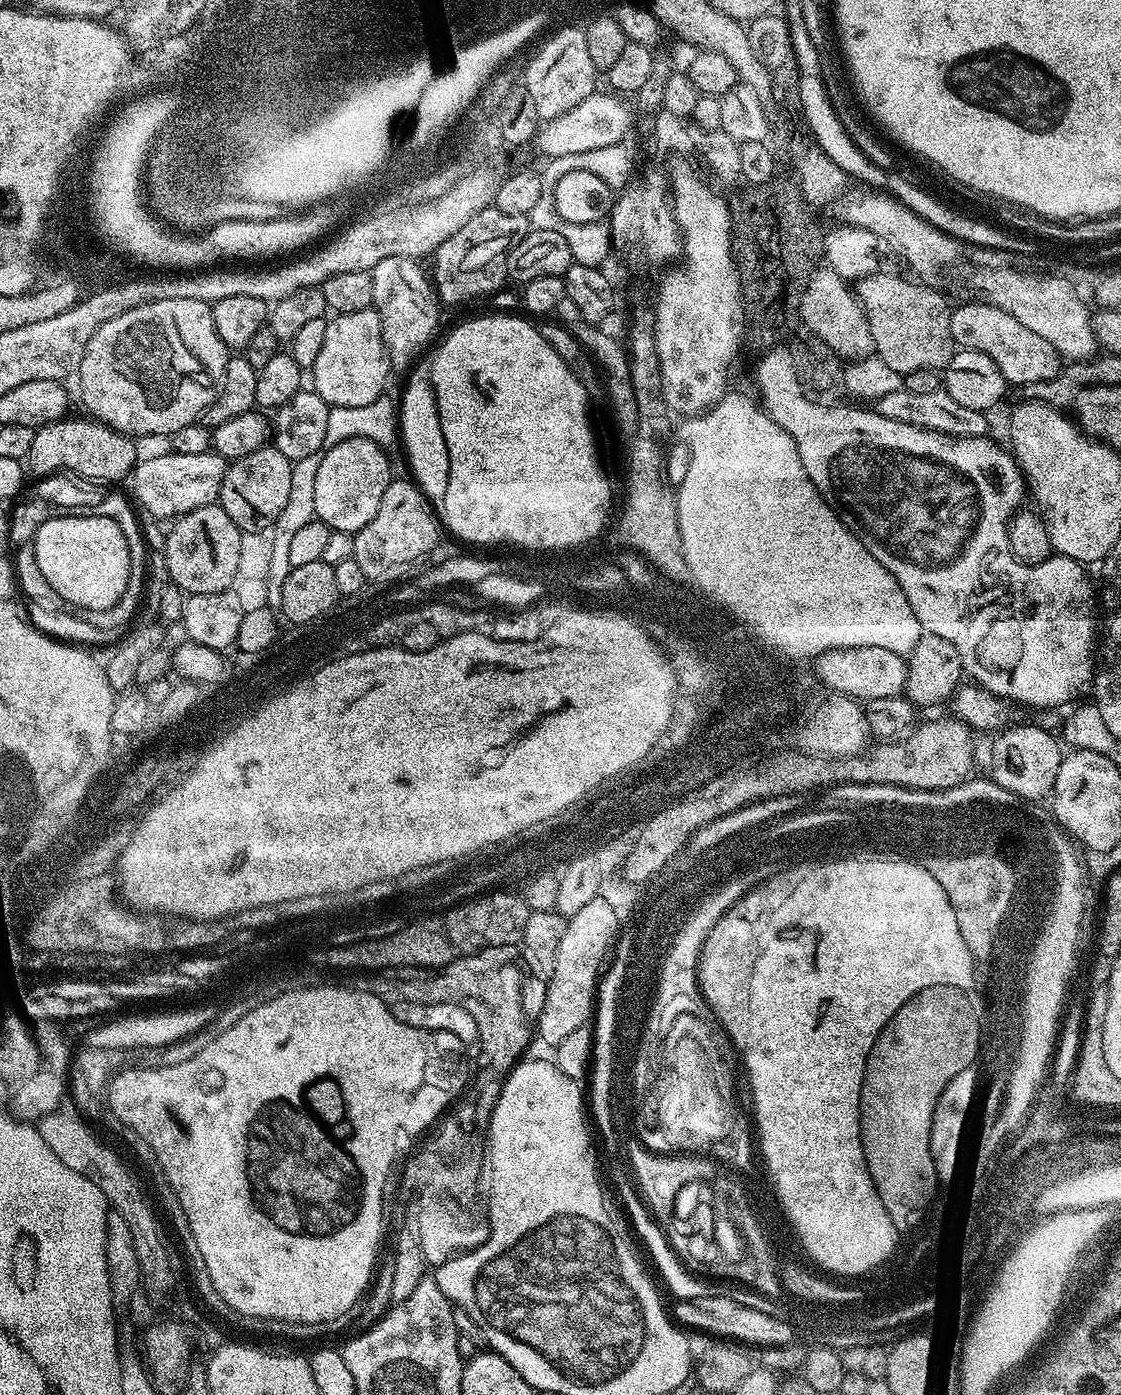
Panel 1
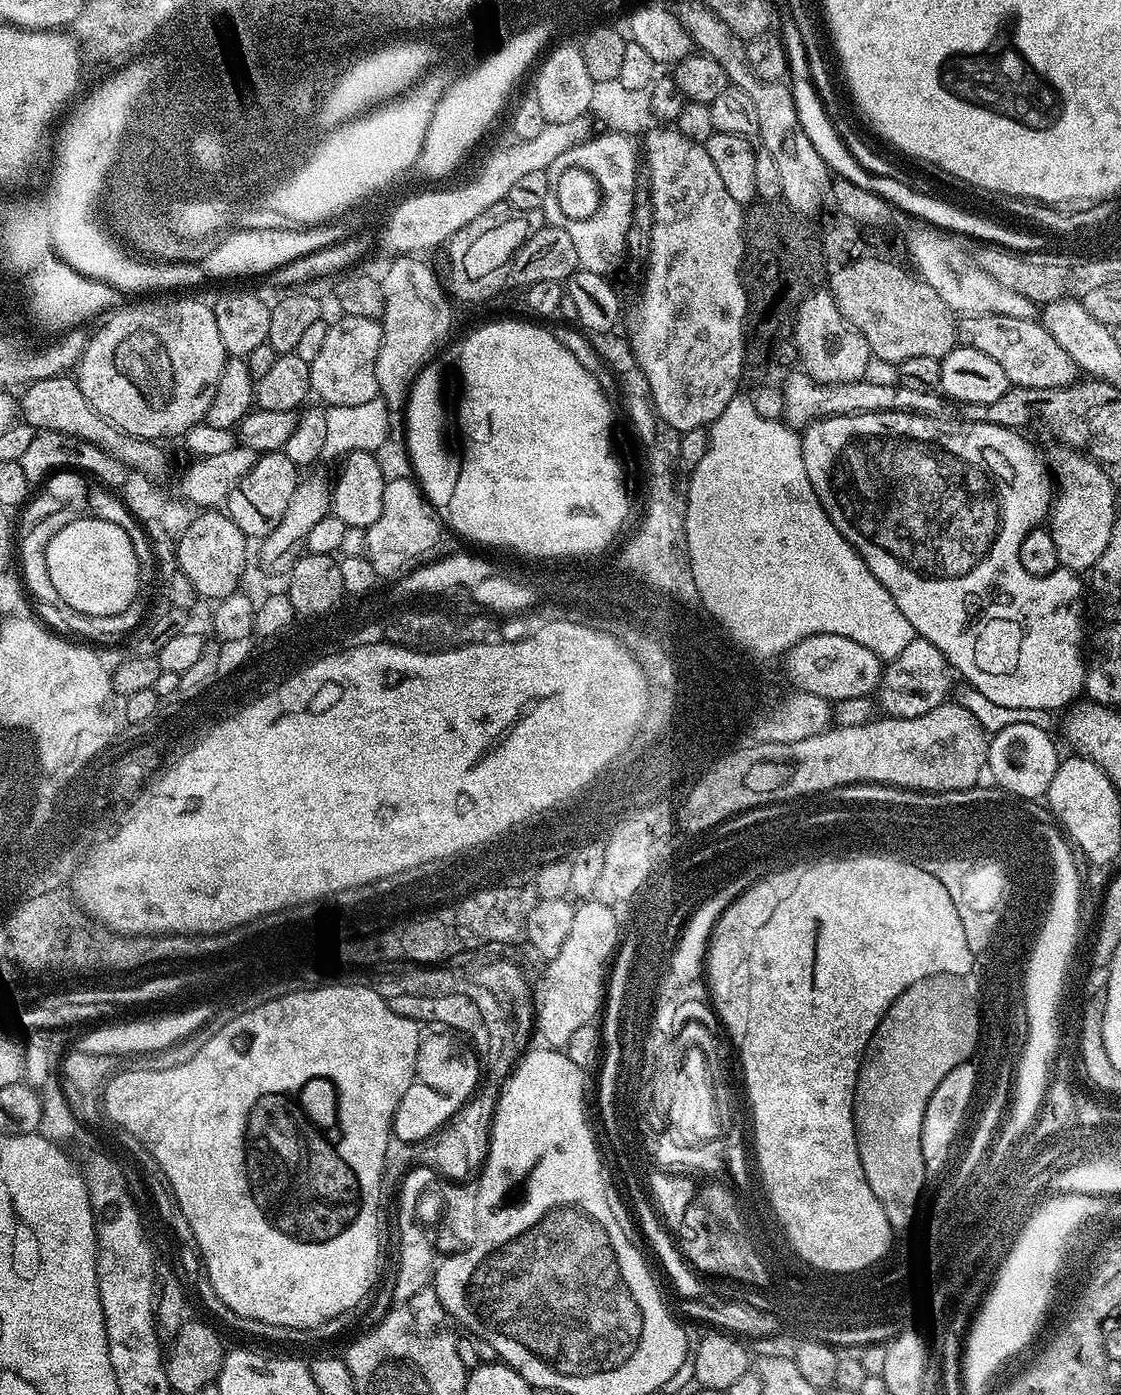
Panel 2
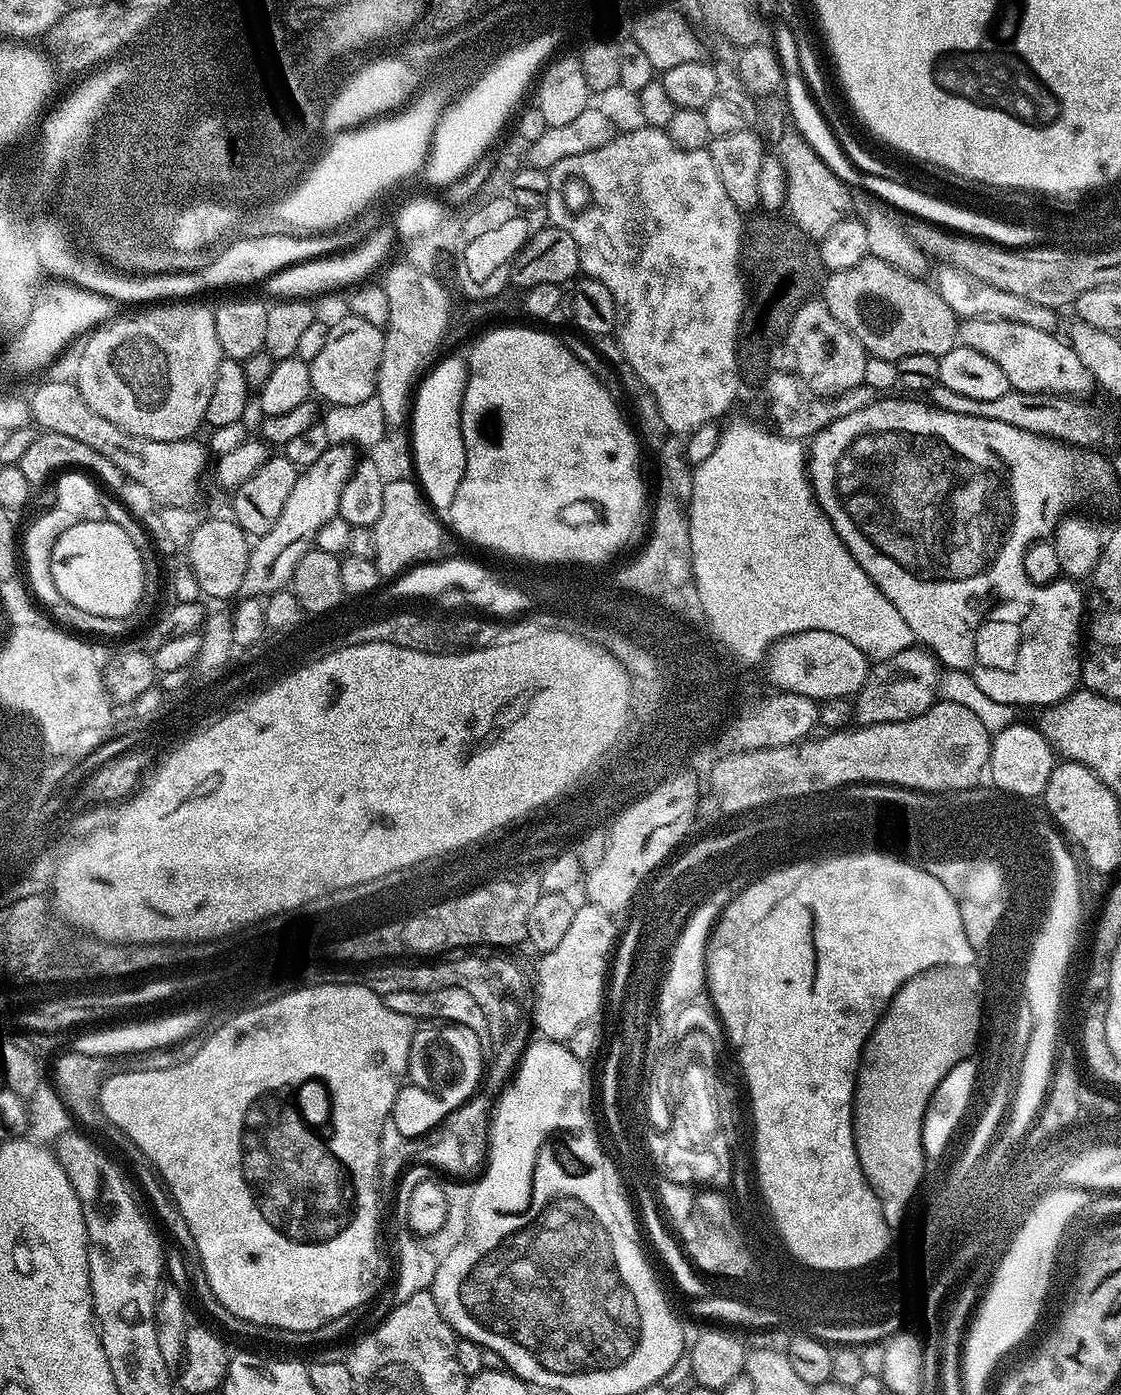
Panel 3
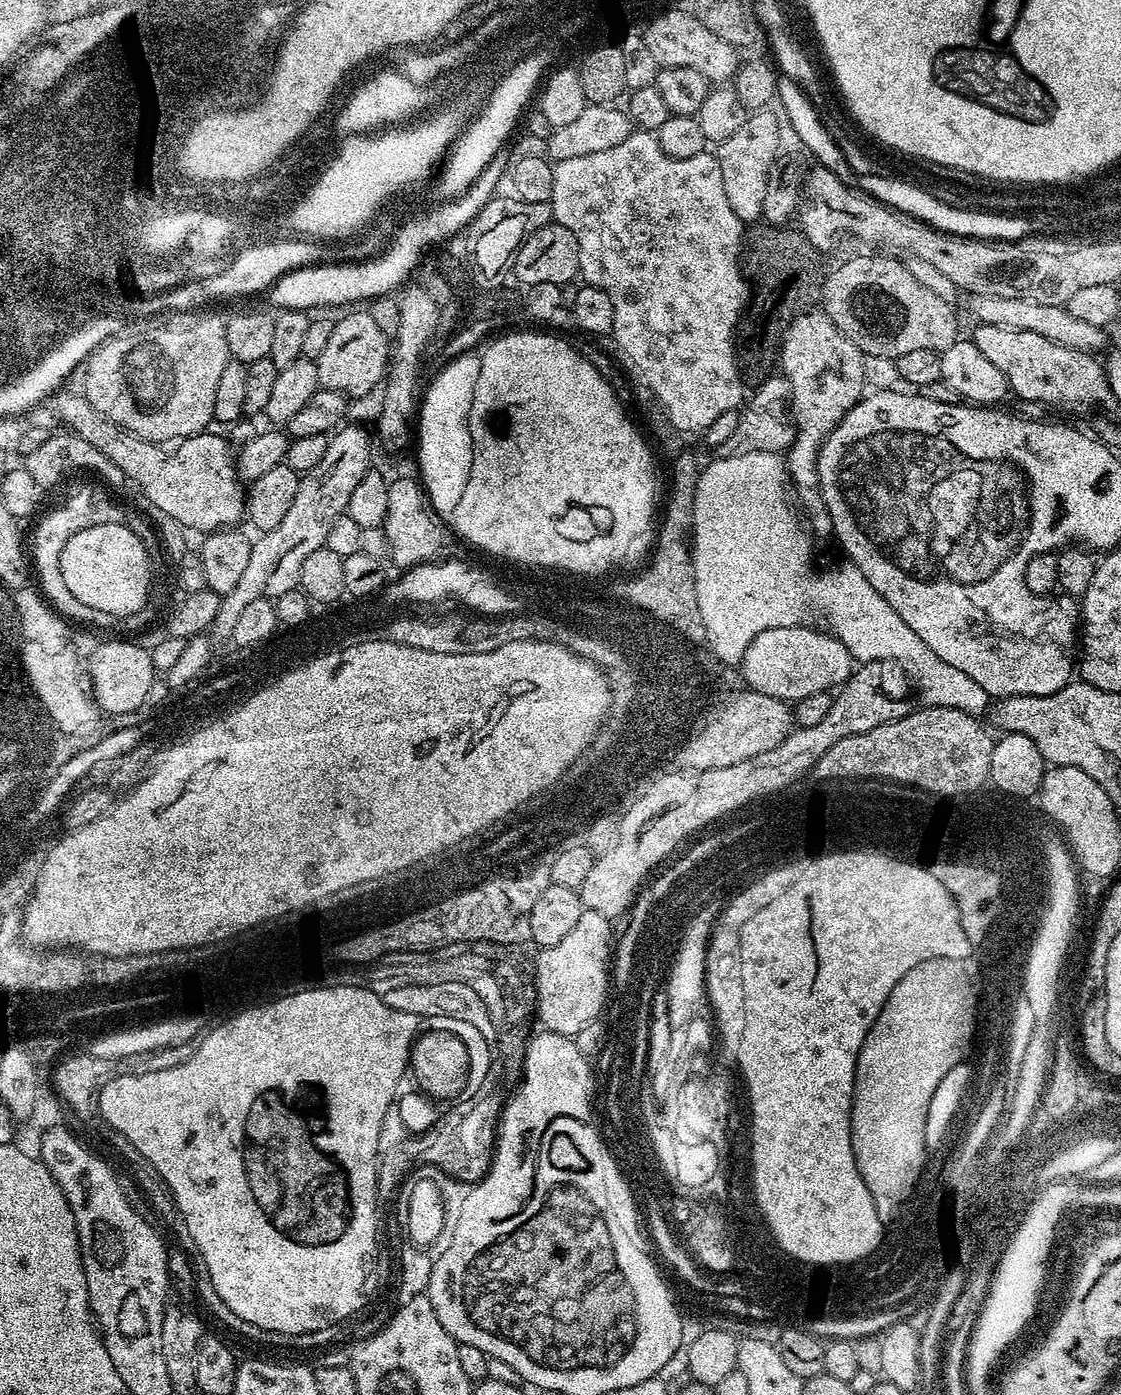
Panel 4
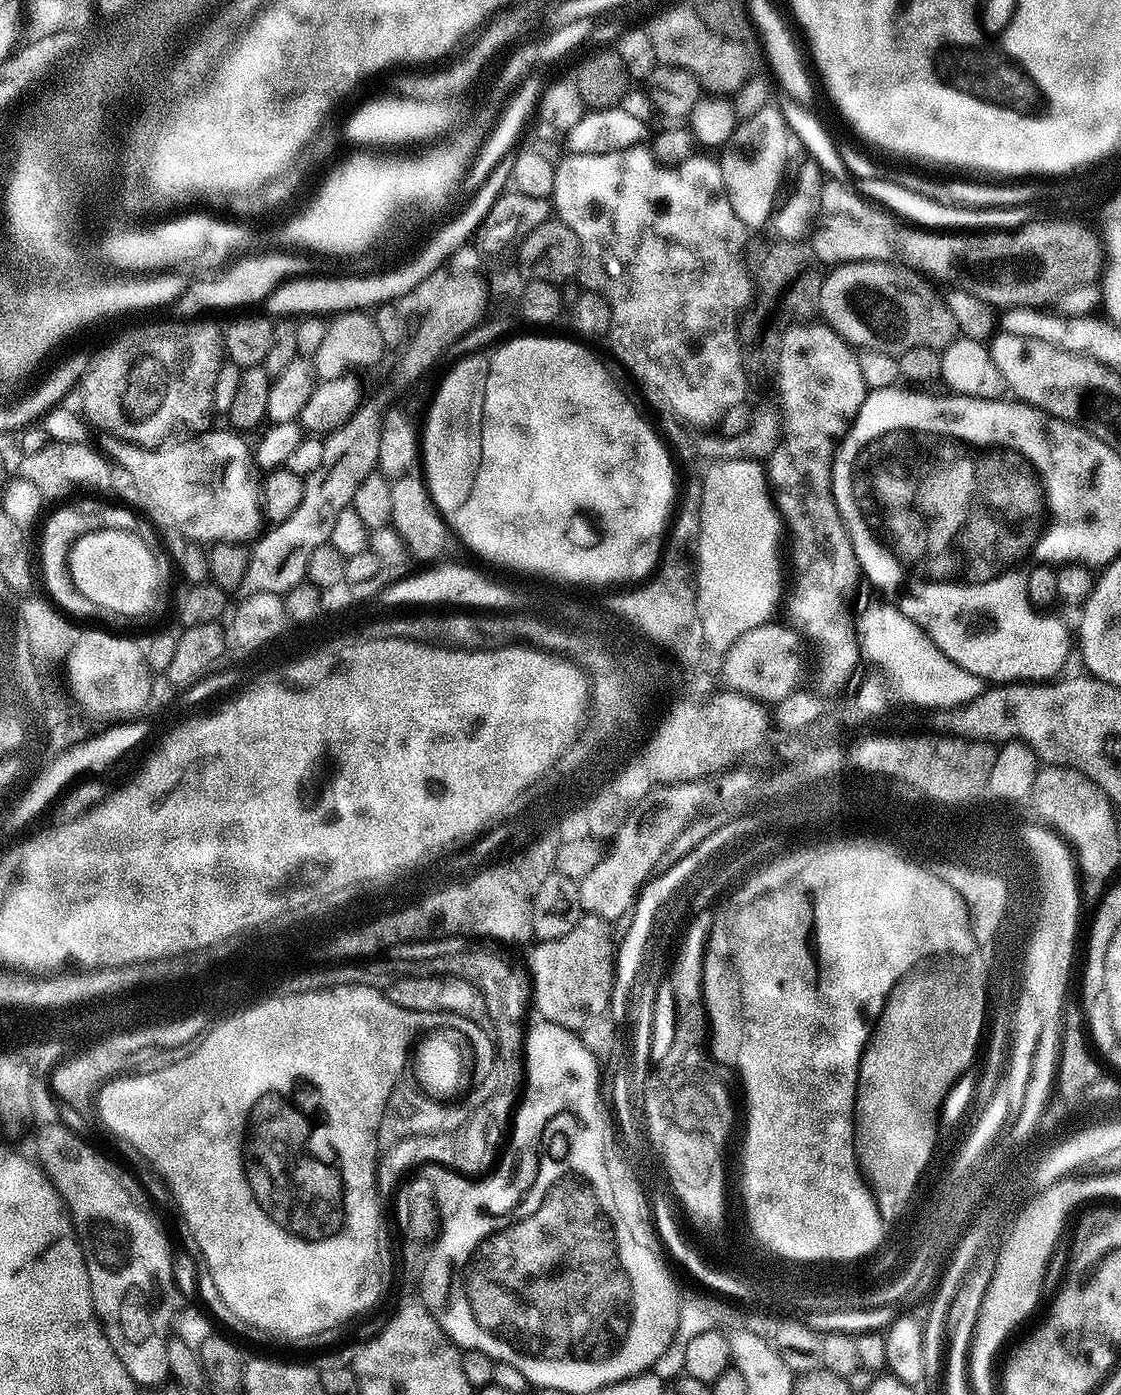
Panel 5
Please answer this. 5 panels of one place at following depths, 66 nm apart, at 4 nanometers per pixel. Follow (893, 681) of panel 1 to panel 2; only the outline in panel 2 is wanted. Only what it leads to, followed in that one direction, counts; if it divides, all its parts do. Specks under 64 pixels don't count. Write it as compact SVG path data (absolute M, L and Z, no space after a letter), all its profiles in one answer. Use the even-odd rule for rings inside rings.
M838 634L807 636L788 649L783 660L793 689L821 696L829 702L854 702L867 692L868 695L875 693L882 675L881 657L875 656L866 646Z

